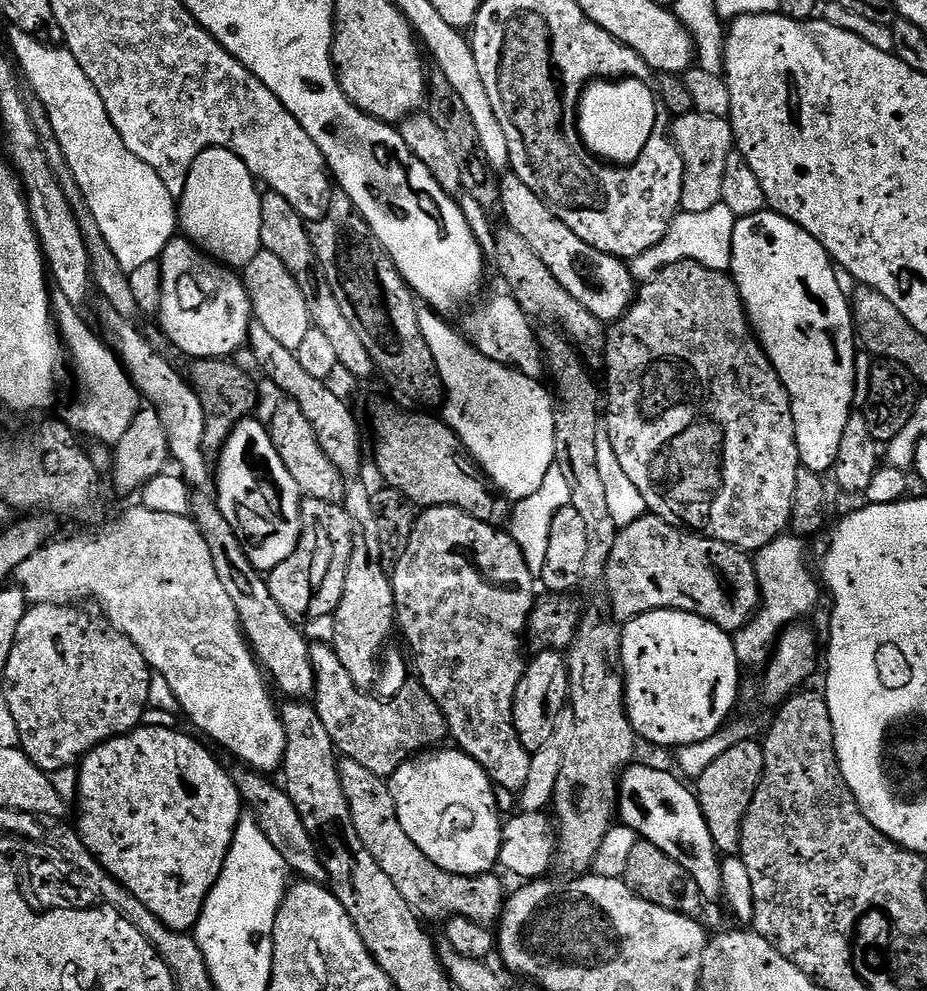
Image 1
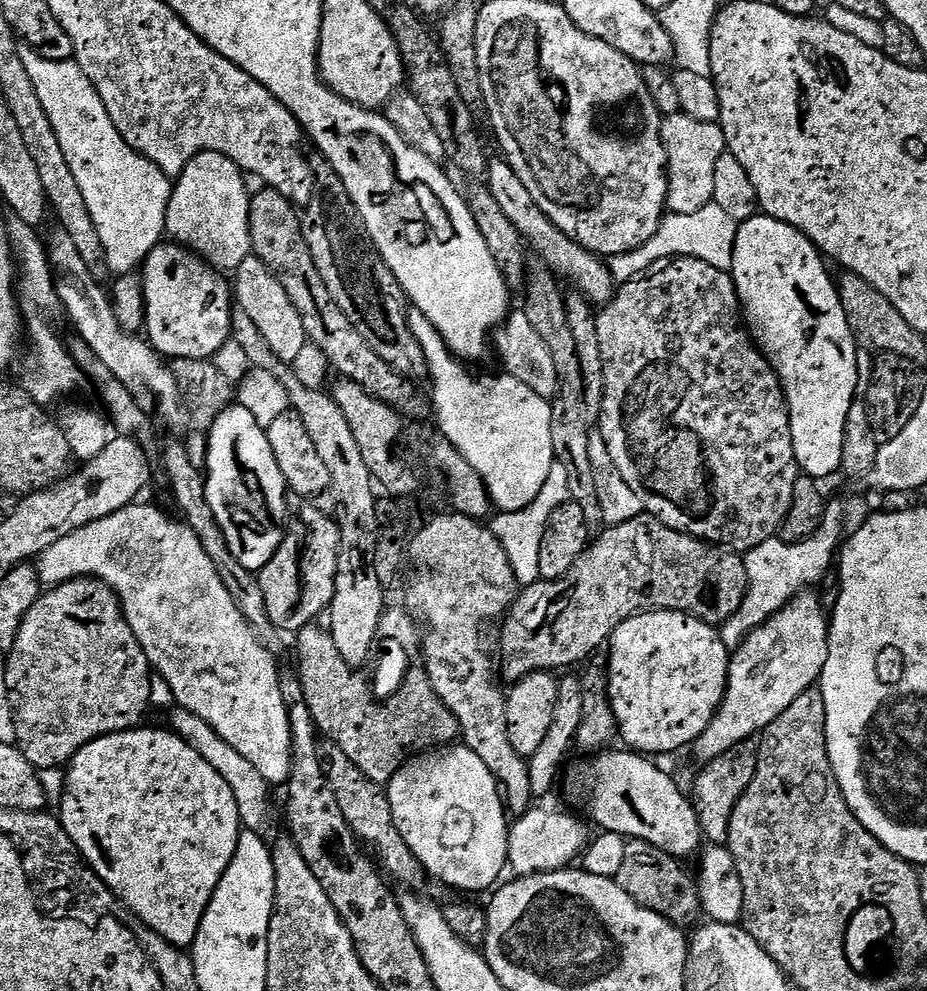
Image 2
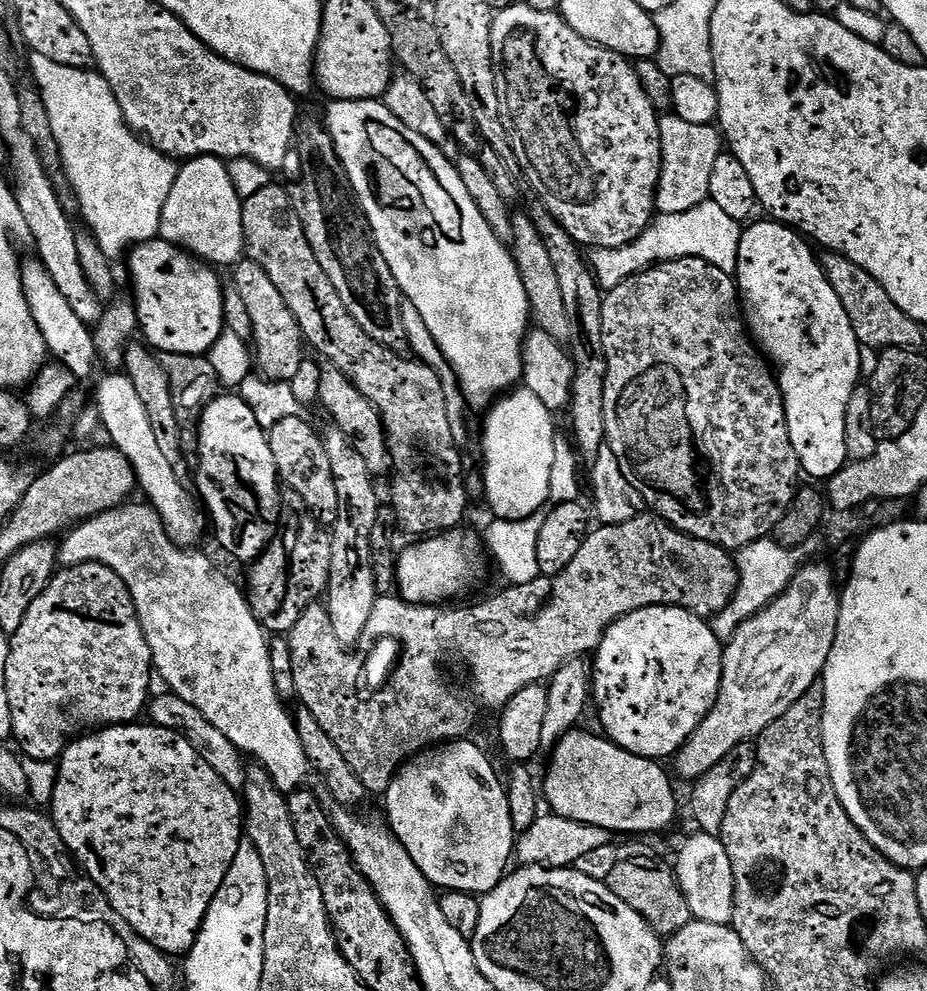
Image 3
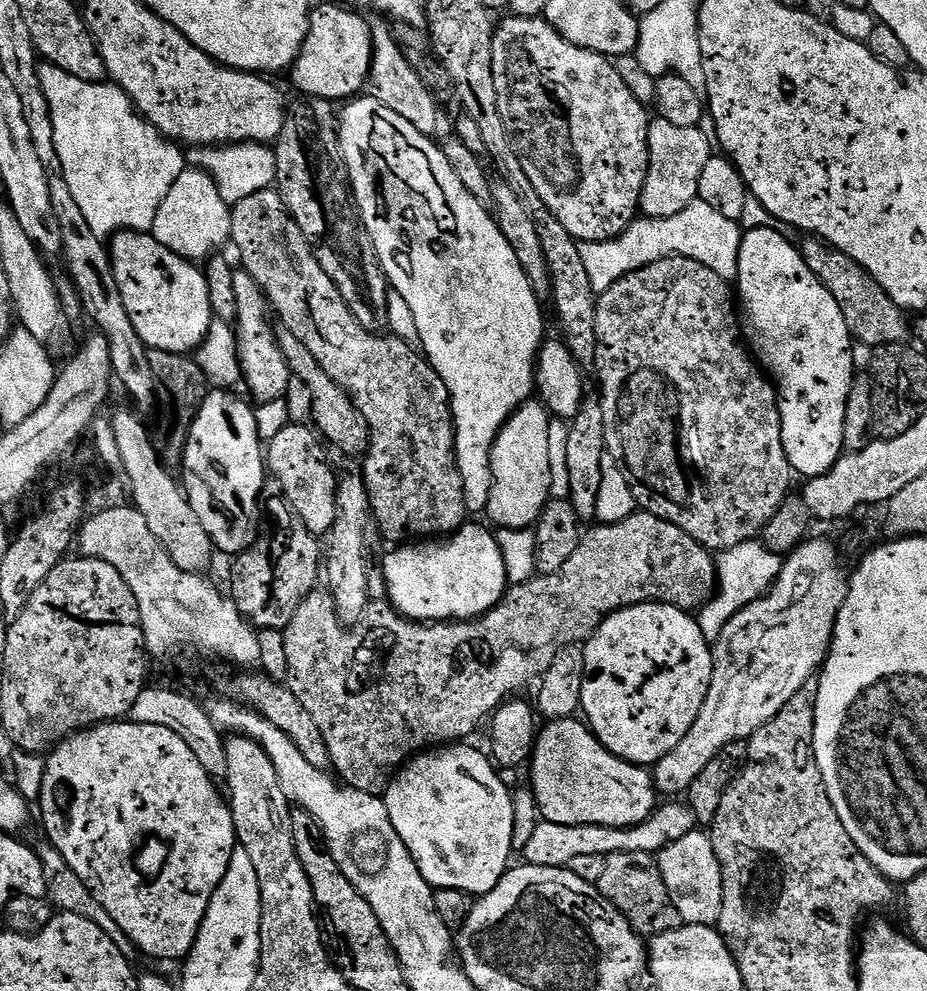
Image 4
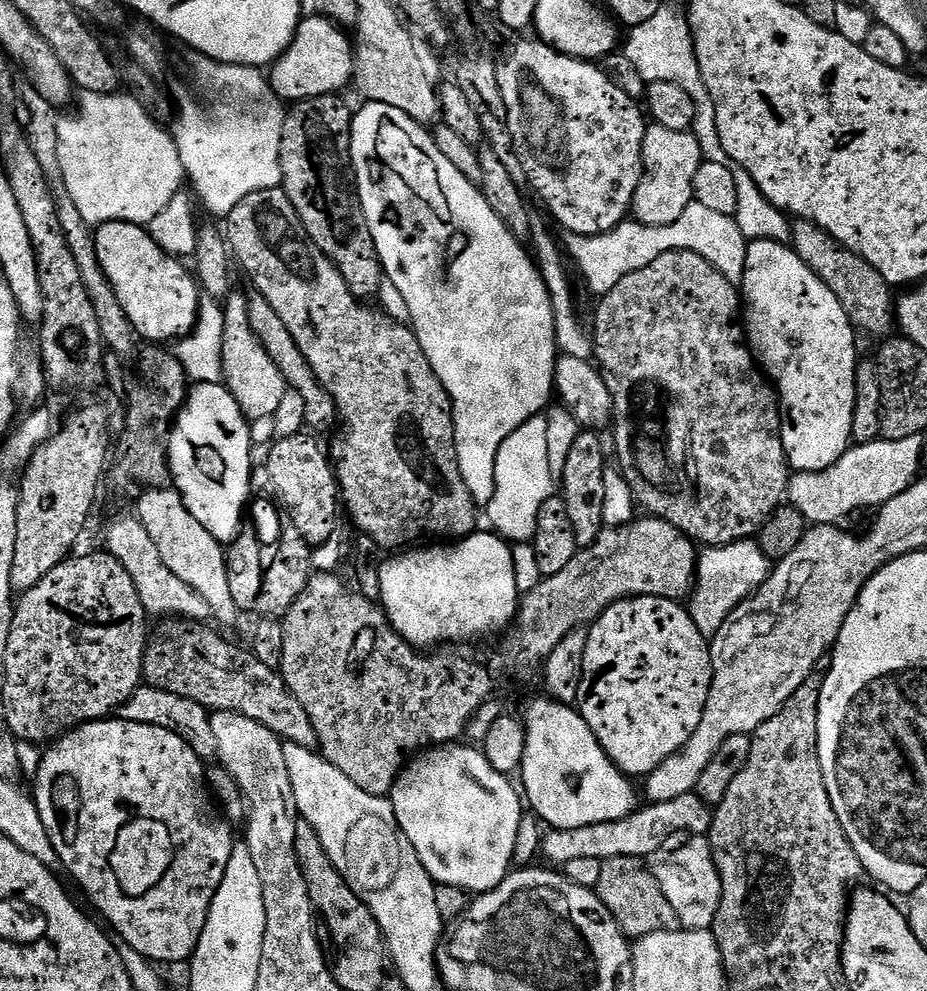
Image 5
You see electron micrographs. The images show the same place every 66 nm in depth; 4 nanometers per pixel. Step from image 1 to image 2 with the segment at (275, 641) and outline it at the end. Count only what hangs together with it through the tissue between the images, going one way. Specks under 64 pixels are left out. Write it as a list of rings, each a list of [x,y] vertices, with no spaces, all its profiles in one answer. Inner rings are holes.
[[[181,439],[168,440],[164,444],[164,468],[168,471],[168,484],[172,487],[172,494],[176,498],[176,504],[180,507],[183,523],[198,534],[206,554],[210,554],[210,562],[218,570],[218,578],[222,578],[222,586],[230,590],[230,598],[242,610],[242,614],[248,619],[249,624],[257,630],[269,627],[268,615],[266,614],[266,598],[262,598],[262,588],[257,573],[246,570],[242,562],[236,560],[218,526],[218,518],[214,518],[214,510],[210,510],[210,502],[206,498],[206,486],[204,485],[205,473],[200,472],[192,465],[192,456],[188,453],[186,445],[182,444]]]

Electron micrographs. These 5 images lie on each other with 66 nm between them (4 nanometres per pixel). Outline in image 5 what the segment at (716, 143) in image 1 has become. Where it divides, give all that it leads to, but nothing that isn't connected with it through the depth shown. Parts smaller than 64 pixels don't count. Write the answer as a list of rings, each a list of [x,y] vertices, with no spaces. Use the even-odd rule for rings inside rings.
[[[652,122],[644,129],[642,154],[644,155],[644,173],[638,182],[638,190],[632,199],[631,215],[639,223],[648,225],[649,228],[670,226],[674,222],[678,222],[678,218],[682,218],[682,214],[686,214],[688,207],[694,203],[692,194],[694,176],[704,160],[703,152],[699,148],[698,138],[693,136],[691,131],[666,130],[666,126]]]

